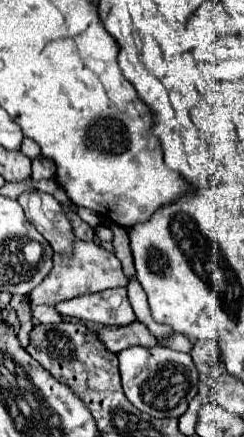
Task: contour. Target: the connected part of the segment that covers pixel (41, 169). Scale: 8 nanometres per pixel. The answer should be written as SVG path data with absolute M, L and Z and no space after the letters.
M39 156L39 158L35 158L33 160L33 172L31 172L31 180L49 180L49 178L53 178L53 174L55 174L55 164L51 162L51 160L47 160L47 158L43 158L43 156Z

